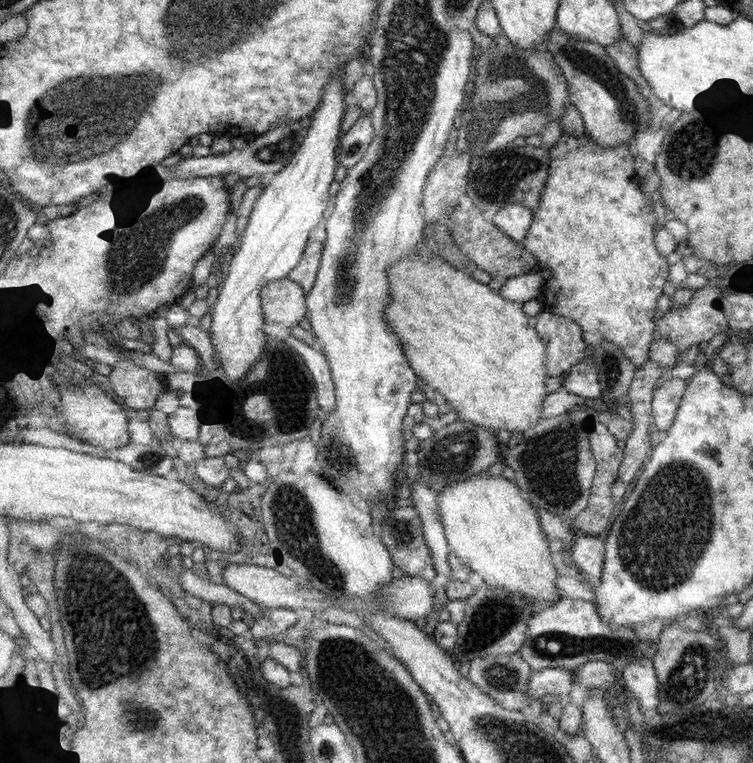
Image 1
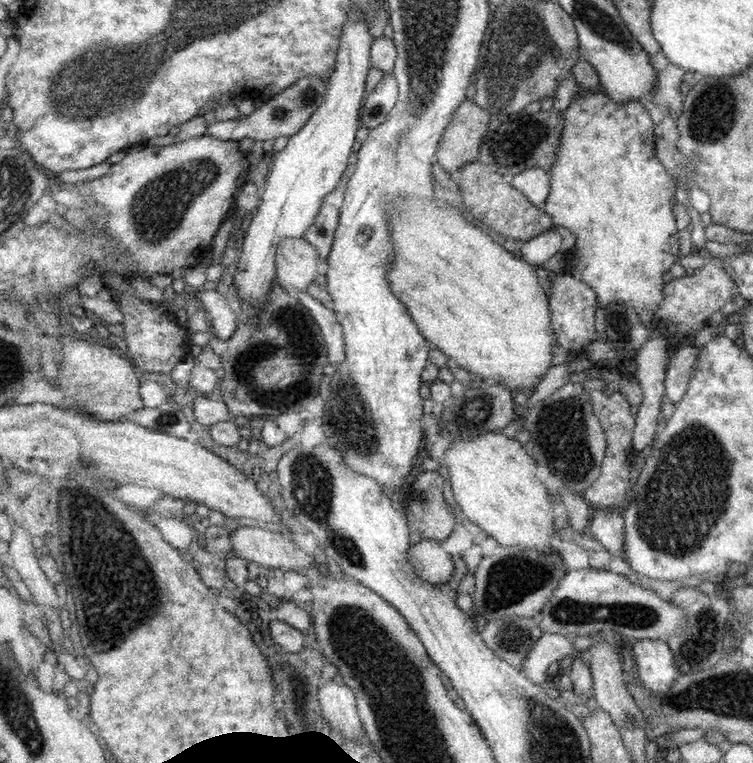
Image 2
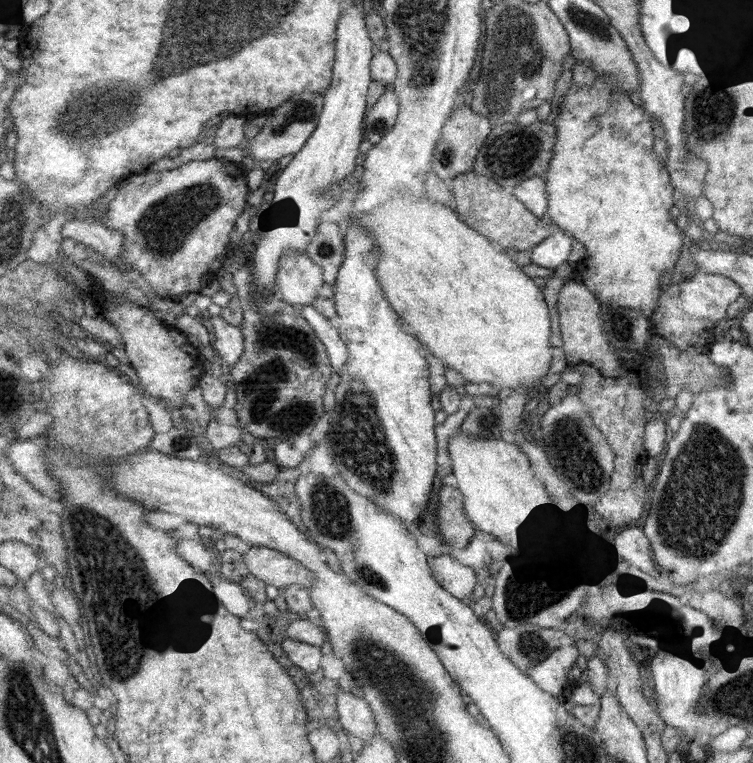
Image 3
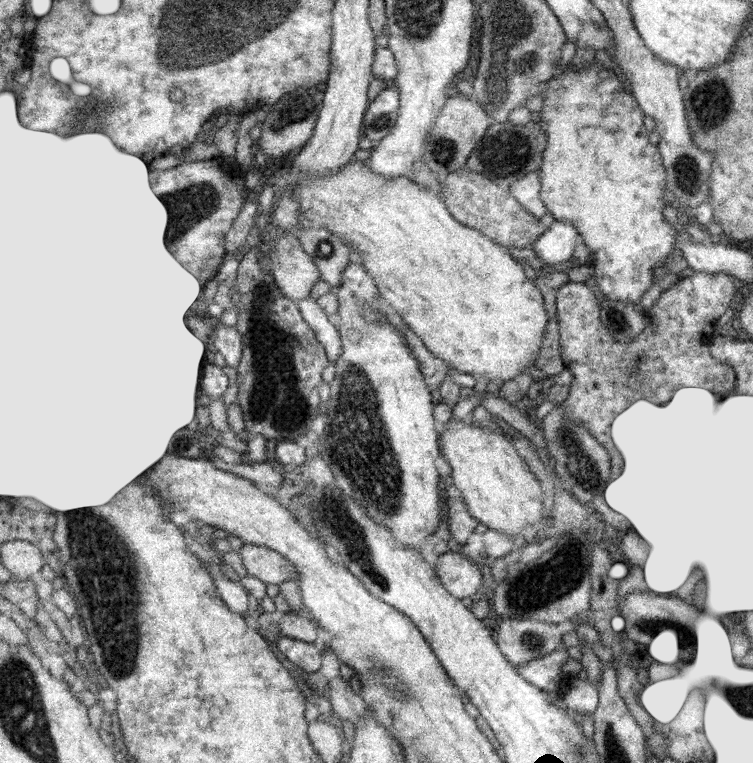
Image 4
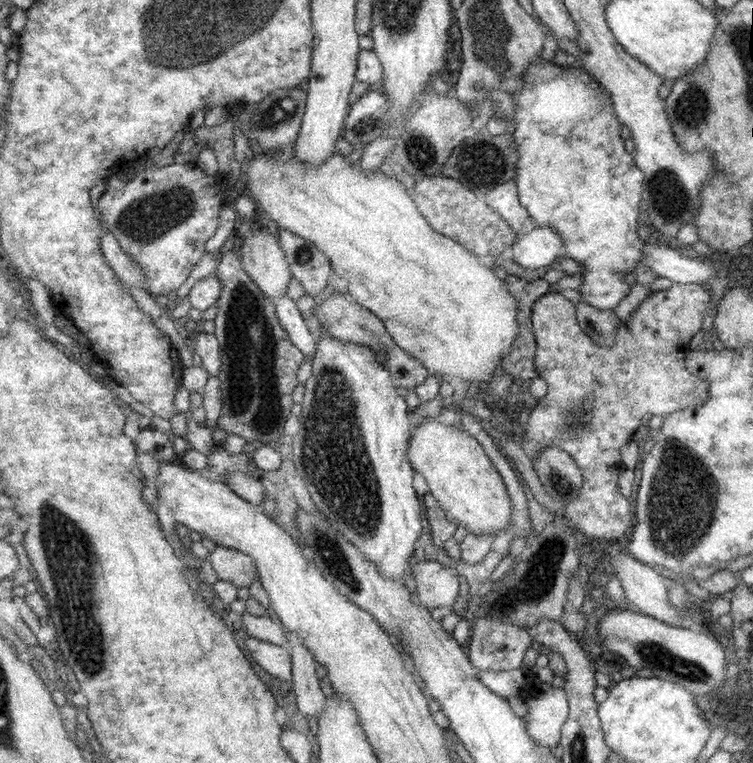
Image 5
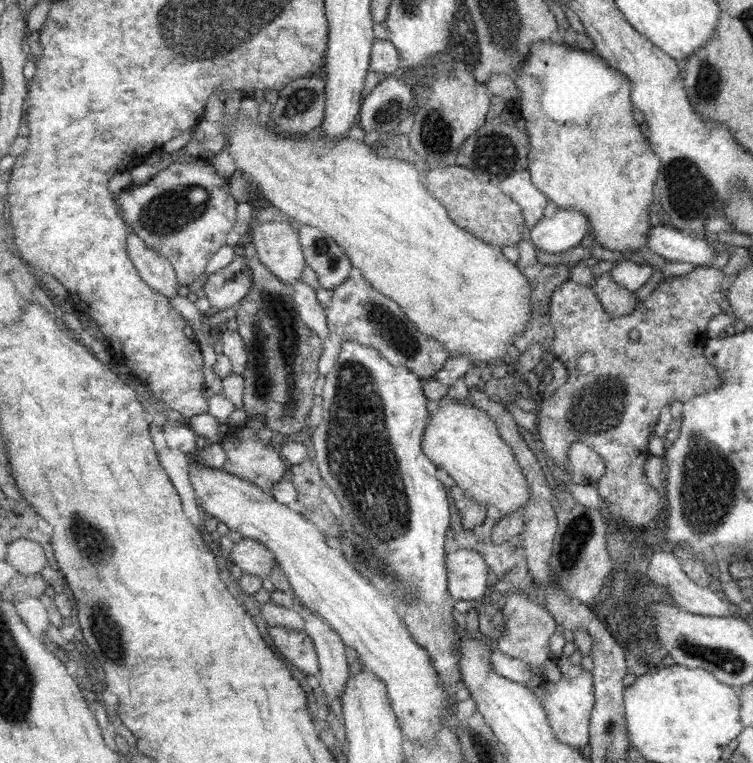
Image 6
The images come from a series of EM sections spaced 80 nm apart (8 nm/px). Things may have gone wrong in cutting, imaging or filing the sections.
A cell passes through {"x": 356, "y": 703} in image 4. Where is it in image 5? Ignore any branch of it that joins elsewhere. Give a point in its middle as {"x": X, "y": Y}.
{"x": 311, "y": 702}

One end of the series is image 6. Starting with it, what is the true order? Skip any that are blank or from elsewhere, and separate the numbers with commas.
6, 5, 4, 3, 2, 1

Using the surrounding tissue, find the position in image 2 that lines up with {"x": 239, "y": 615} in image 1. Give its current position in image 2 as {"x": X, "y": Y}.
{"x": 252, "y": 579}

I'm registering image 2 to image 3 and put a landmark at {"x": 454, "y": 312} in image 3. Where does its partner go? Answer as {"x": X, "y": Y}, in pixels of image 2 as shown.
{"x": 447, "y": 297}

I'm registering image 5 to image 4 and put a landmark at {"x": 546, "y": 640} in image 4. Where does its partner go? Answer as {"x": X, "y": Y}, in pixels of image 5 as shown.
{"x": 518, "y": 651}

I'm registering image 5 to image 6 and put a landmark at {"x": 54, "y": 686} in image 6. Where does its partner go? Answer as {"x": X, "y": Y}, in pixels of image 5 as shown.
{"x": 25, "y": 687}

